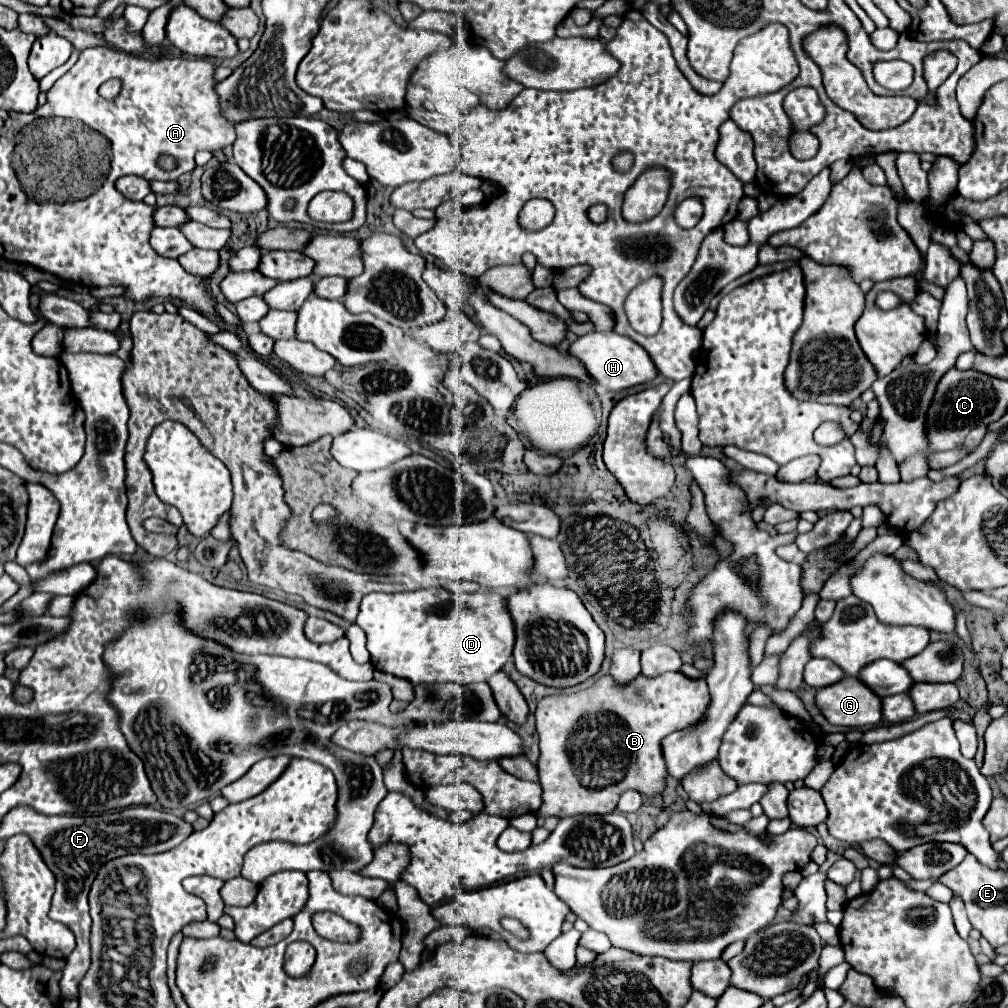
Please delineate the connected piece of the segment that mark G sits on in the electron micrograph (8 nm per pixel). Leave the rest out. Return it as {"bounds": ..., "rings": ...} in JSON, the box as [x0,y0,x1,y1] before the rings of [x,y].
{"bounds":[815,676,881,728],"rings":[[[855,676],[817,690],[815,704],[829,724],[845,728],[875,726],[881,722],[881,698]]]}

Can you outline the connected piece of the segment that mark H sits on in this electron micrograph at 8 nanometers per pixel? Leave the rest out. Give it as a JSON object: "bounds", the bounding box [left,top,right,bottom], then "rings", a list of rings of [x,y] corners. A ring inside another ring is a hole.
{"bounds":[567,330,657,392],"rings":[[[613,330],[611,332],[591,332],[591,334],[577,338],[569,346],[567,354],[581,360],[581,366],[585,368],[585,372],[589,372],[589,376],[595,380],[595,384],[599,384],[605,390],[613,390],[613,392],[631,388],[635,384],[649,382],[657,376],[655,364],[651,362],[649,354],[631,338],[625,338]]]}

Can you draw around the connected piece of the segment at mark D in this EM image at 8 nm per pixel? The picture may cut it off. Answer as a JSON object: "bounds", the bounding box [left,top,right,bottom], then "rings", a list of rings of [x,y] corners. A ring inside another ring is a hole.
{"bounds":[357,588,515,684],"rings":[[[427,588],[415,592],[373,592],[367,594],[361,602],[357,624],[367,634],[367,650],[371,654],[371,664],[387,674],[405,678],[415,684],[431,684],[431,682],[485,682],[485,678],[499,672],[503,664],[511,658],[515,632],[511,616],[505,608],[505,600],[499,594],[461,594],[461,598],[443,590],[443,588]]]}

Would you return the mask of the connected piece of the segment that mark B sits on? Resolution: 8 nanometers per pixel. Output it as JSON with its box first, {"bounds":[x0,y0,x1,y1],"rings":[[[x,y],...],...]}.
{"bounds":[535,672,709,816],"rings":[[[665,672],[655,678],[637,676],[621,688],[609,674],[597,678],[589,688],[579,692],[561,692],[539,700],[535,710],[539,734],[539,784],[543,786],[541,816],[573,816],[573,814],[607,814],[613,812],[621,792],[627,788],[643,794],[659,794],[665,788],[667,768],[661,756],[661,740],[675,730],[697,724],[709,706],[709,690],[705,678],[687,678],[681,672]]]}

